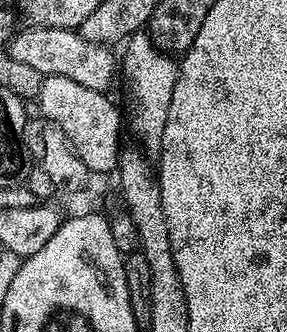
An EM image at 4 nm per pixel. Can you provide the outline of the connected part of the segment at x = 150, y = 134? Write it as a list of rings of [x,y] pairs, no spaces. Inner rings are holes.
[[[129,36],[122,52],[122,72],[128,78],[128,88],[136,99],[136,113],[132,116],[132,128],[136,131],[139,147],[149,157],[157,157],[162,146],[162,130],[166,130],[166,114],[170,114],[170,98],[174,98],[174,86],[178,64],[171,55],[162,54],[152,44],[151,36]]]

